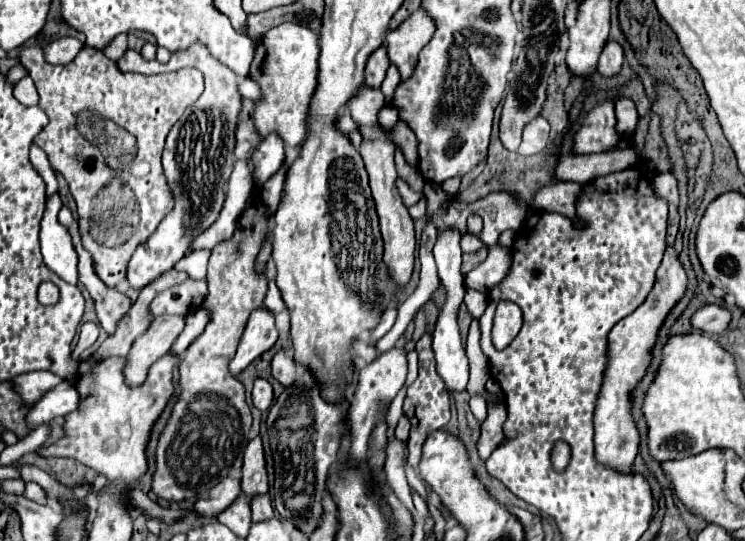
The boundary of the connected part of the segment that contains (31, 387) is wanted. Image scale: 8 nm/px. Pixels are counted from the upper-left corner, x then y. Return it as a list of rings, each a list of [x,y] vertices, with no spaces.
[[[32,371],[20,377],[14,377],[10,383],[12,383],[12,389],[16,389],[18,397],[24,401],[24,405],[32,407],[30,403],[36,403],[44,393],[48,393],[60,381],[62,379],[50,371]]]

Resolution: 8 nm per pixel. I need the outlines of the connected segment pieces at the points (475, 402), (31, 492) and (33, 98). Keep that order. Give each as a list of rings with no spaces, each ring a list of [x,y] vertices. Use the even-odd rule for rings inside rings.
[[[474,397],[474,399],[470,399],[470,409],[472,409],[476,421],[482,425],[484,419],[486,419],[486,415],[488,415],[488,411],[486,411],[486,403],[482,401],[482,397]]]
[[[26,483],[24,497],[30,499],[30,501],[36,501],[38,505],[46,505],[48,503],[48,495],[46,495],[46,491],[38,483]]]
[[[26,75],[16,87],[14,87],[14,97],[22,103],[22,105],[36,105],[38,103],[38,93],[34,87],[34,81],[30,75]]]

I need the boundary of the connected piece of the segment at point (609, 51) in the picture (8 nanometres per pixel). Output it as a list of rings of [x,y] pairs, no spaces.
[[[606,43],[602,55],[600,55],[600,63],[598,63],[598,73],[604,79],[610,79],[614,75],[620,73],[624,63],[624,55],[622,55],[622,47],[618,43]]]

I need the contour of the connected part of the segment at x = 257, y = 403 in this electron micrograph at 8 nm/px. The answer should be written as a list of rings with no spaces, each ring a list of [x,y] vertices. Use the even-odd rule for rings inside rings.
[[[256,379],[254,381],[254,389],[252,389],[252,403],[256,409],[266,411],[272,405],[274,393],[272,393],[272,385],[266,379]]]

